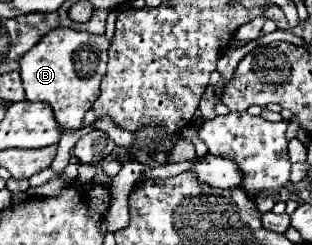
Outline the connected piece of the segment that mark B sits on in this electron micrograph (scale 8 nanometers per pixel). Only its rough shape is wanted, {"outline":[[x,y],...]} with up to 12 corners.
{"outline":[[51,30],[21,58],[27,100],[79,130],[107,72],[105,34]]}

